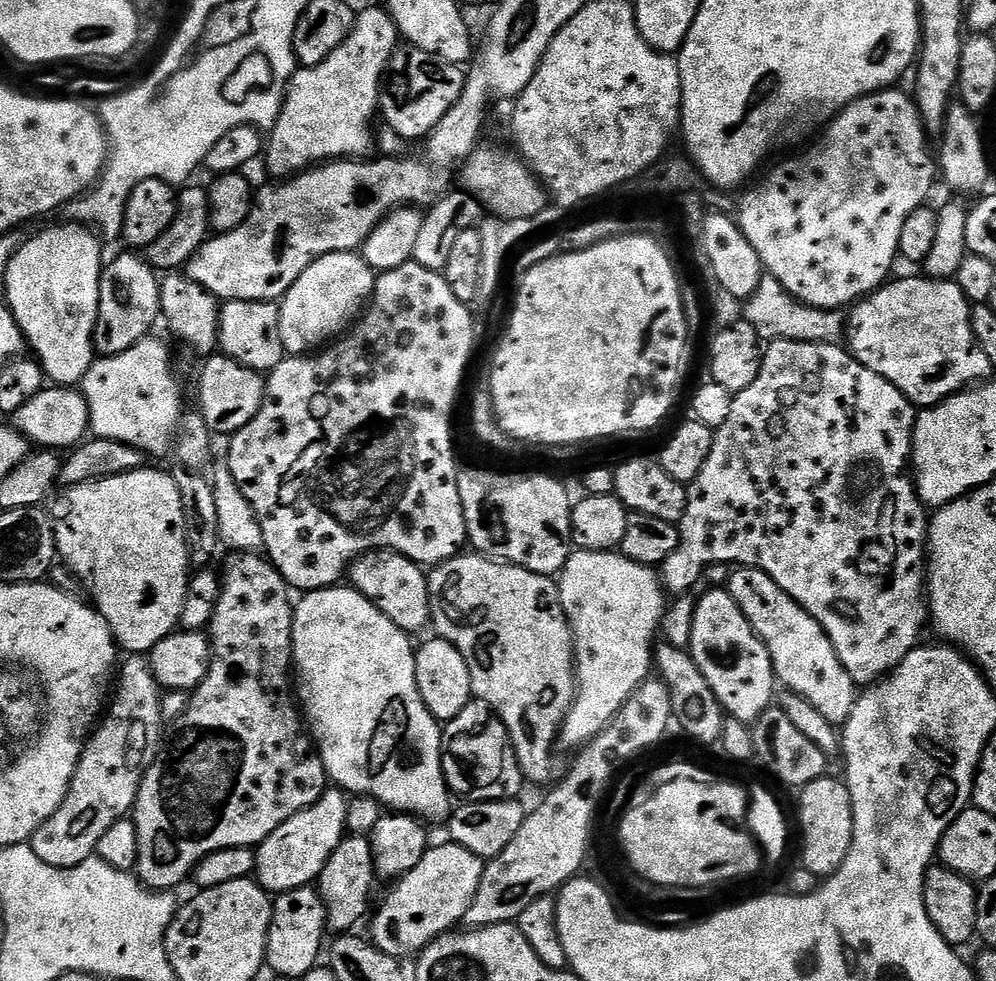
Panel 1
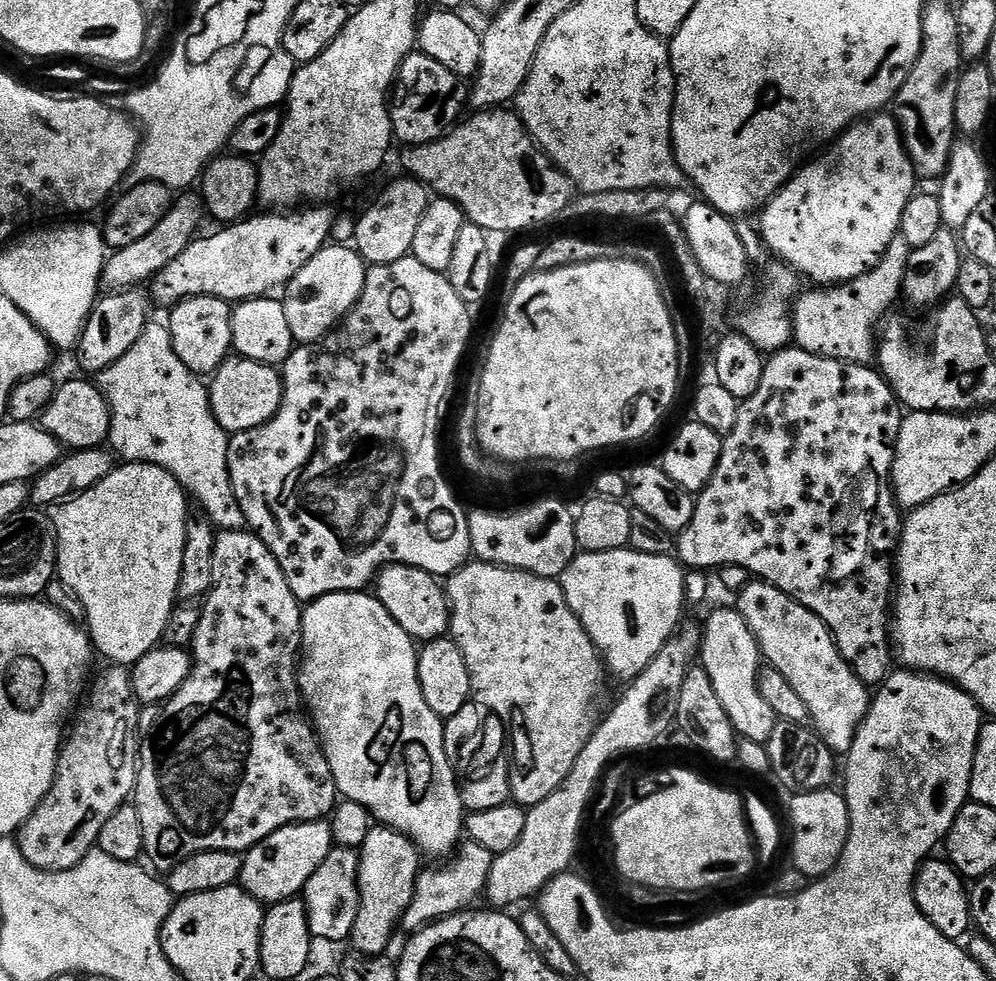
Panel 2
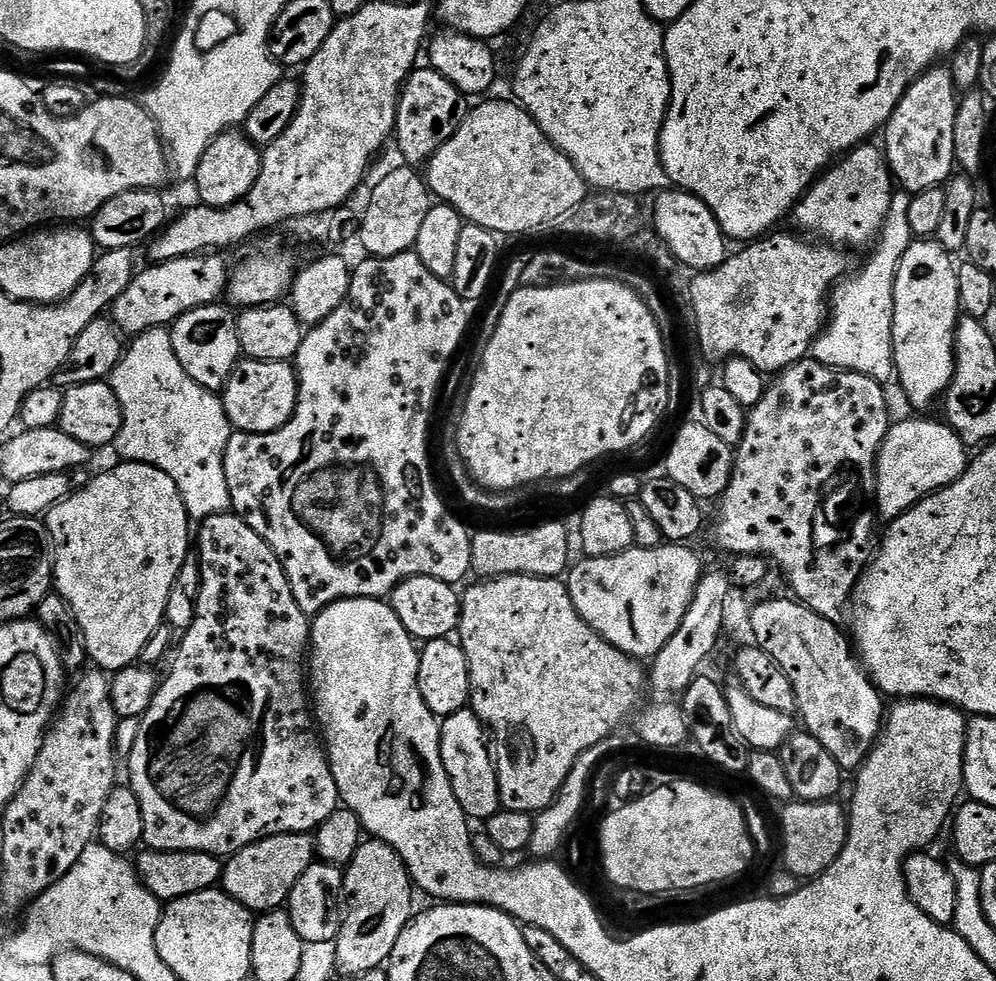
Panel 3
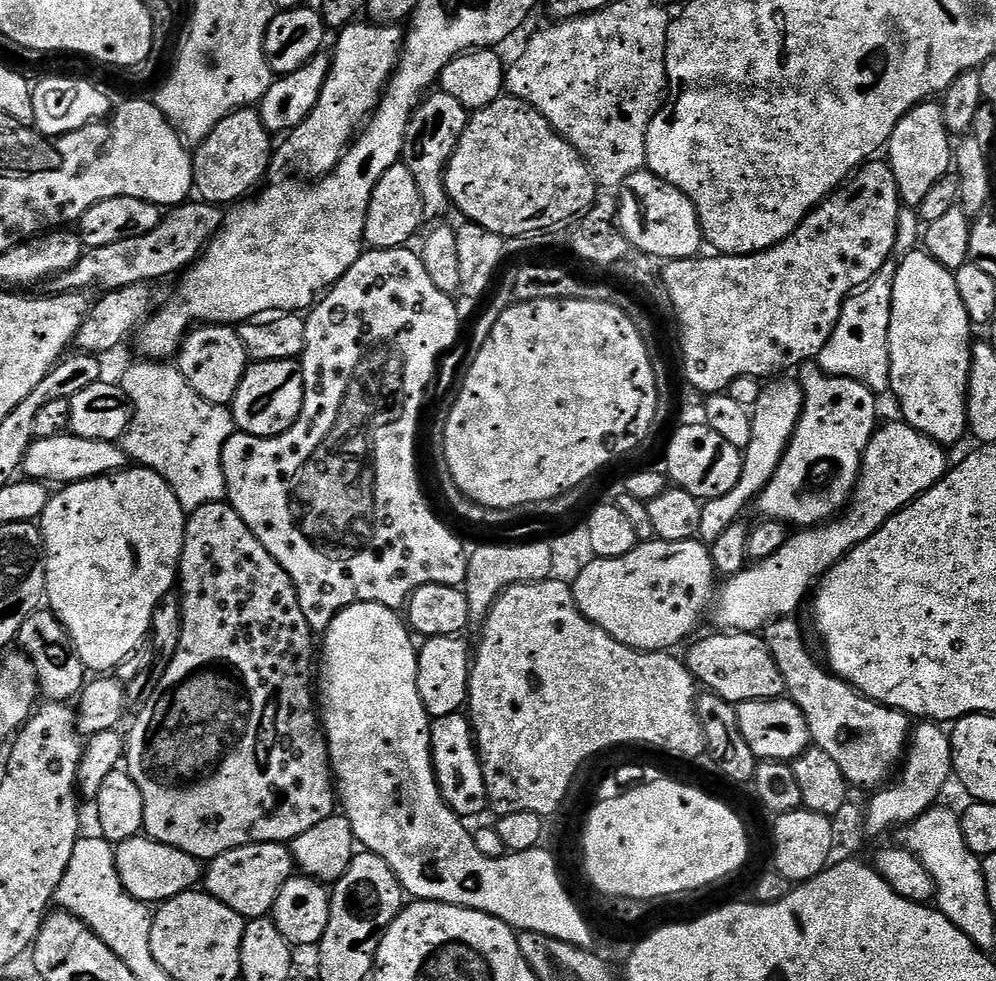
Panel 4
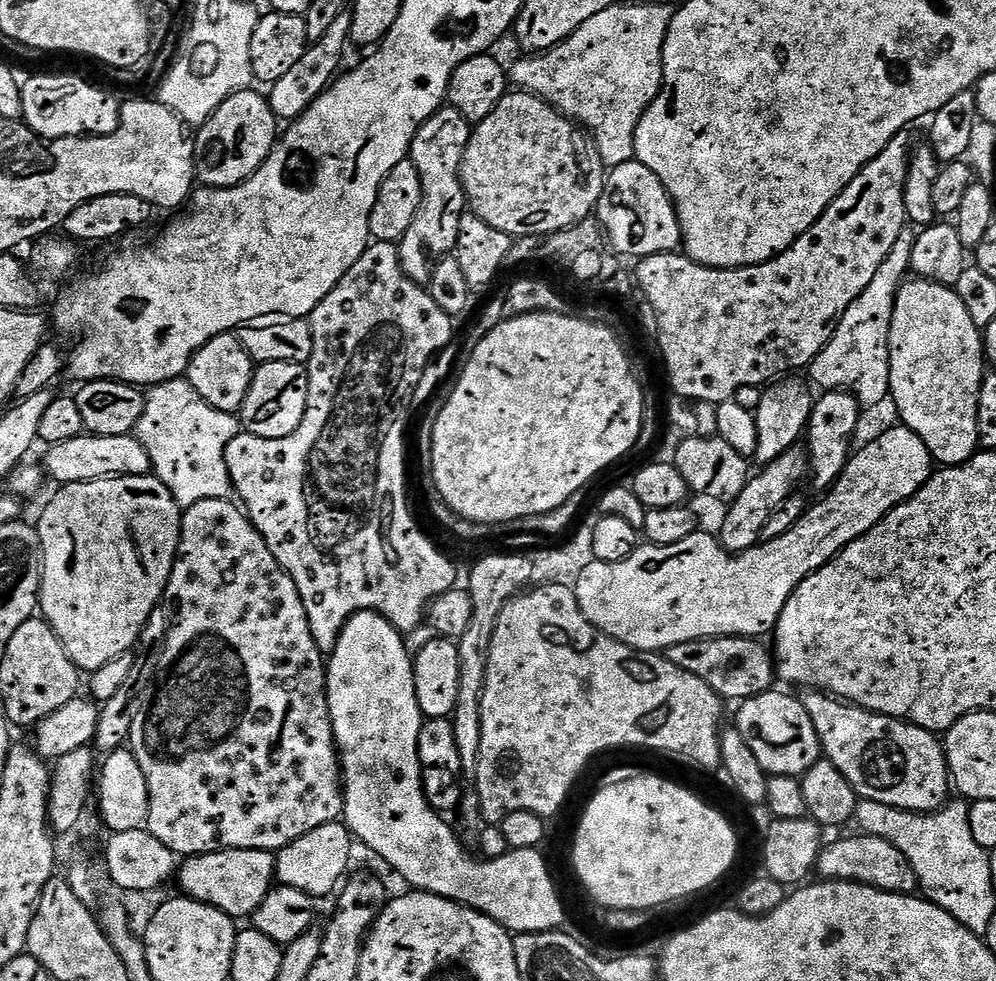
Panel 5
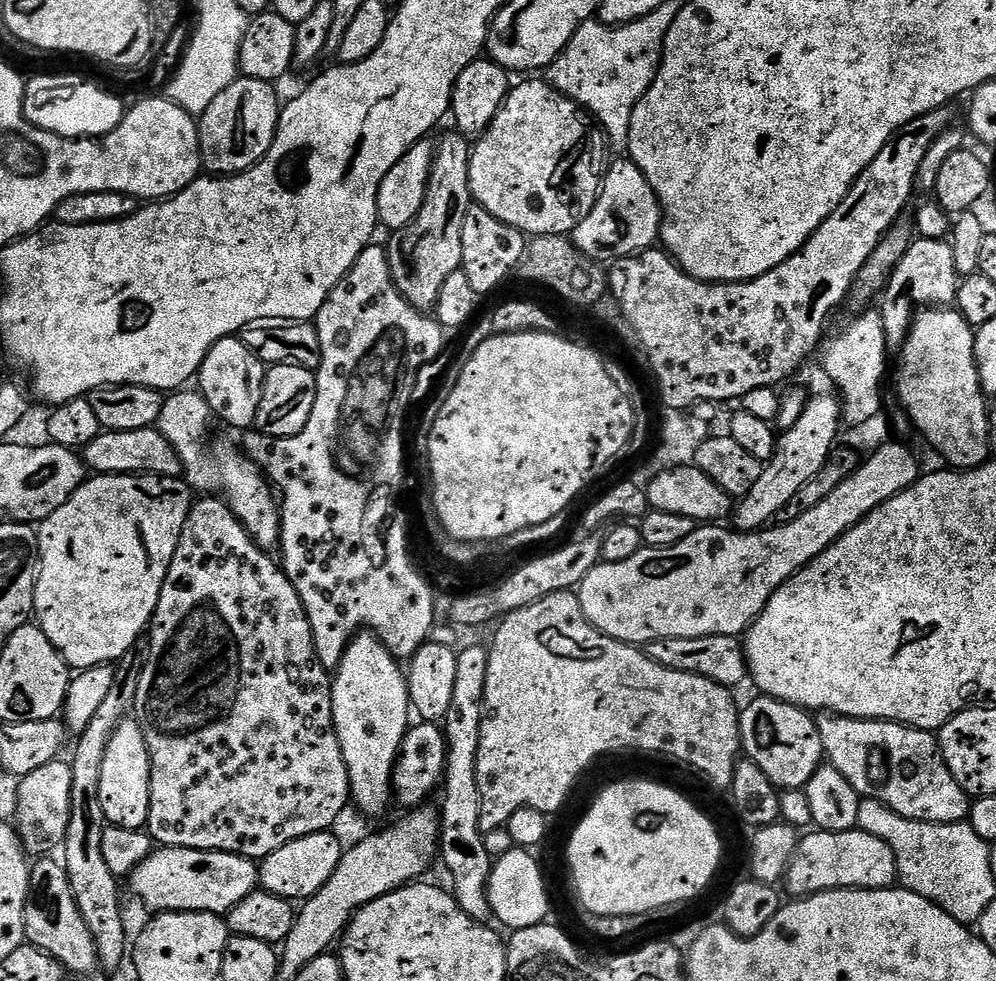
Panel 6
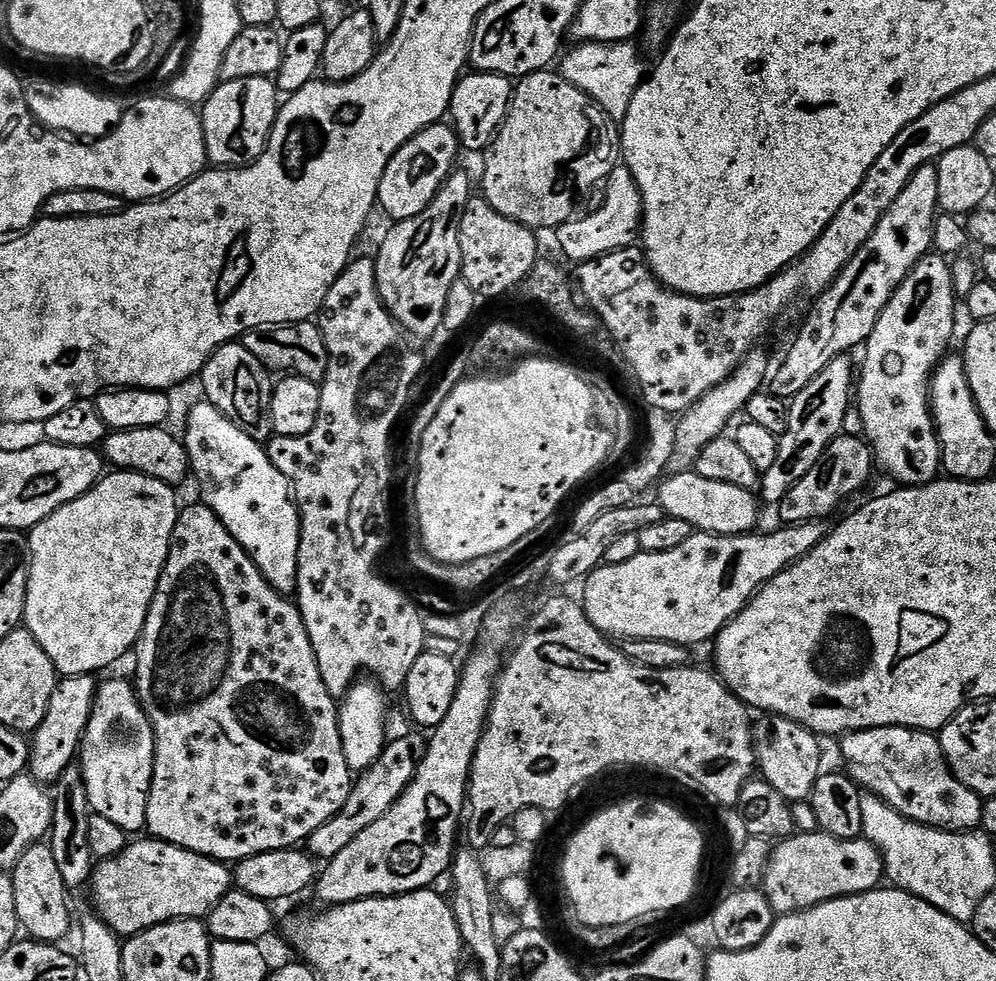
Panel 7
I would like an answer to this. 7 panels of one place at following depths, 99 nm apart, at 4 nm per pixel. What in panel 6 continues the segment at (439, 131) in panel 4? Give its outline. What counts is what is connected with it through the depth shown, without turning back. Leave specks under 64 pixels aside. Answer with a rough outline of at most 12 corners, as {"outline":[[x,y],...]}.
{"outline":[[434,148],[422,210],[387,241],[406,302],[431,313],[462,268],[472,149]]}

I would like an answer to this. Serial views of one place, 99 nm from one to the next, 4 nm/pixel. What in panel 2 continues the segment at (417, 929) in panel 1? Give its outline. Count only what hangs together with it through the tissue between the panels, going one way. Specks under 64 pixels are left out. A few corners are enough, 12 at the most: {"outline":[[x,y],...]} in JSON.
{"outline":[[465,839],[421,871],[405,933],[463,912],[483,893],[494,853]]}

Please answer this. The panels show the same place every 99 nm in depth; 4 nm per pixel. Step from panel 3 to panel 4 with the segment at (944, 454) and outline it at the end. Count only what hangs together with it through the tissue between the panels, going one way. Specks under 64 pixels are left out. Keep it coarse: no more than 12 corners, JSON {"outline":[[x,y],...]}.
{"outline":[[877,427],[848,507],[727,577],[719,627],[795,617],[823,573],[944,477],[941,445]]}

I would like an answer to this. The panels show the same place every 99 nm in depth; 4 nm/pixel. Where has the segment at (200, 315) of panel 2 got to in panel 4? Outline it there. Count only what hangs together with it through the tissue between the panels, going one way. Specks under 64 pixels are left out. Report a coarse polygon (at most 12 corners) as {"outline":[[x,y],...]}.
{"outline":[[227,324],[193,327],[178,367],[206,402],[231,405],[250,357]]}

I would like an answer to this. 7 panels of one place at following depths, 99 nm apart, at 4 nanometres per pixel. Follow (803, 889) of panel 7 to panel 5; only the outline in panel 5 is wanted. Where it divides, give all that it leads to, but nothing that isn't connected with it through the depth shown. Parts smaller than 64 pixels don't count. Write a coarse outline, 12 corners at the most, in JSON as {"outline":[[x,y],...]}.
{"outline":[[836,840],[816,872],[912,894],[916,875],[885,840]]}

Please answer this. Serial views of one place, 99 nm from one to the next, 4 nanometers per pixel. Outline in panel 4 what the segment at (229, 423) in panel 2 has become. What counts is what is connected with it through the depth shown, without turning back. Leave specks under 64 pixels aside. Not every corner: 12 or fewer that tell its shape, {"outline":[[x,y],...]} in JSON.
{"outline":[[299,359],[249,363],[230,411],[277,436],[304,405]]}

